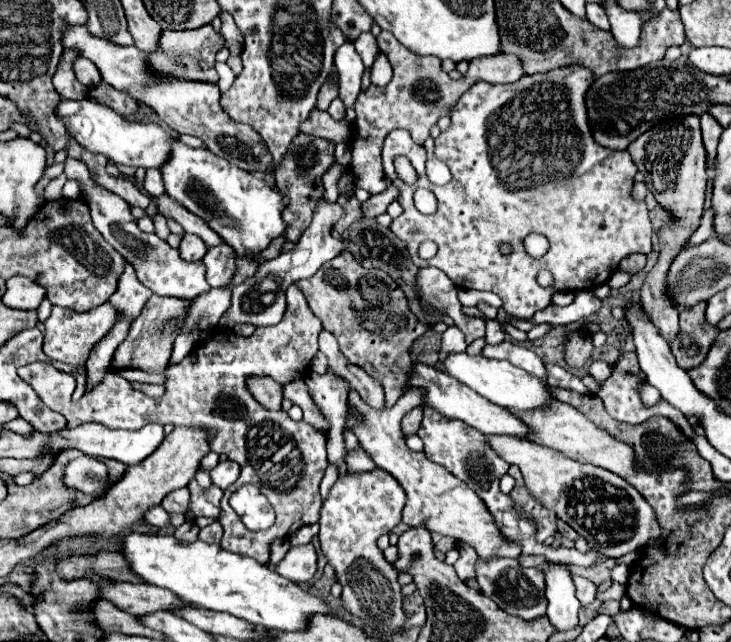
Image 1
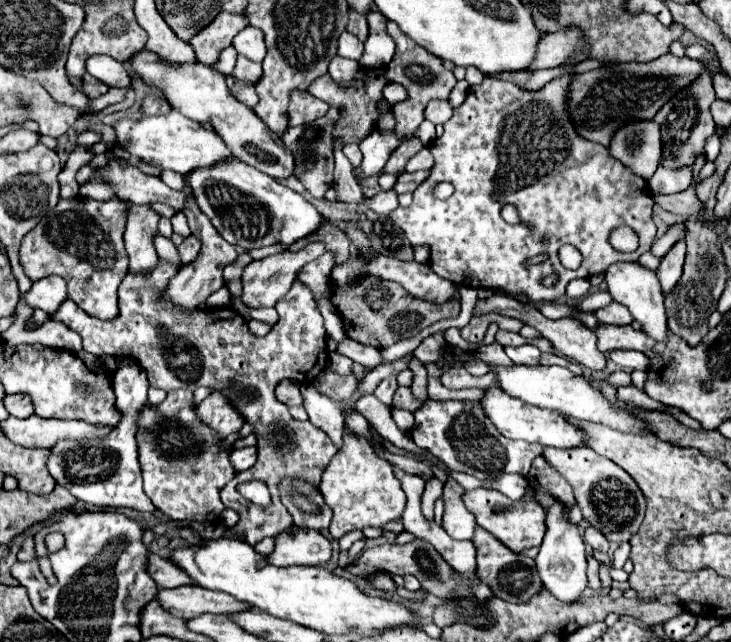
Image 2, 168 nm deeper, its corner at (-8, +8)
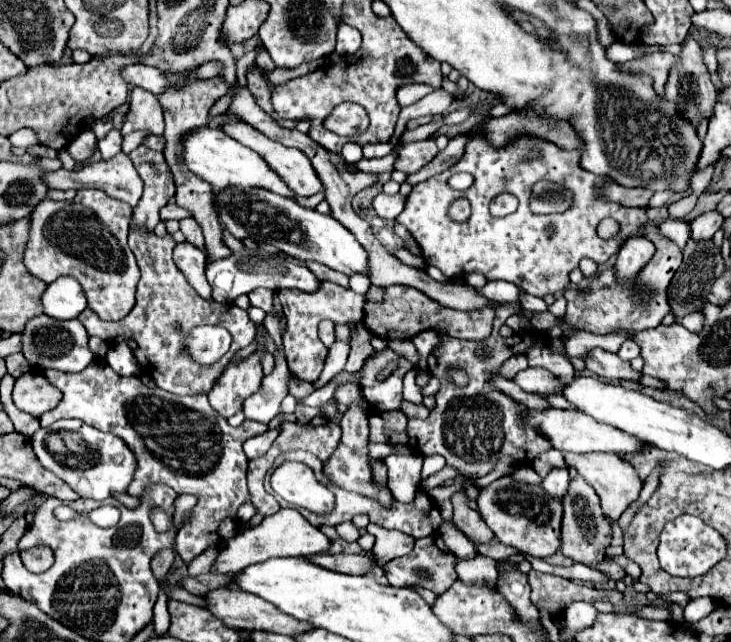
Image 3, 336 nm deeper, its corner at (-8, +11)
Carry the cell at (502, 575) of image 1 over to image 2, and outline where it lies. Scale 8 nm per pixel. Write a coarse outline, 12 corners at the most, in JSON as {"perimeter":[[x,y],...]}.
{"perimeter":[[480,526],[478,576],[498,598],[522,604],[542,588],[532,558]]}

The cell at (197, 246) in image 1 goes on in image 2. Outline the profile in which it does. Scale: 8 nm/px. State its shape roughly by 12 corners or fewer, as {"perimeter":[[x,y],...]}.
{"perimeter":[[194,236],[178,246],[182,264],[196,260],[200,242]]}

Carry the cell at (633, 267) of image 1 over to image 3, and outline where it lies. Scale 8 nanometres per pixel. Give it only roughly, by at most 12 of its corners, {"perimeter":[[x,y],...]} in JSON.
{"perimeter":[[696,195],[674,201],[668,211],[676,219],[684,217],[694,209]]}

